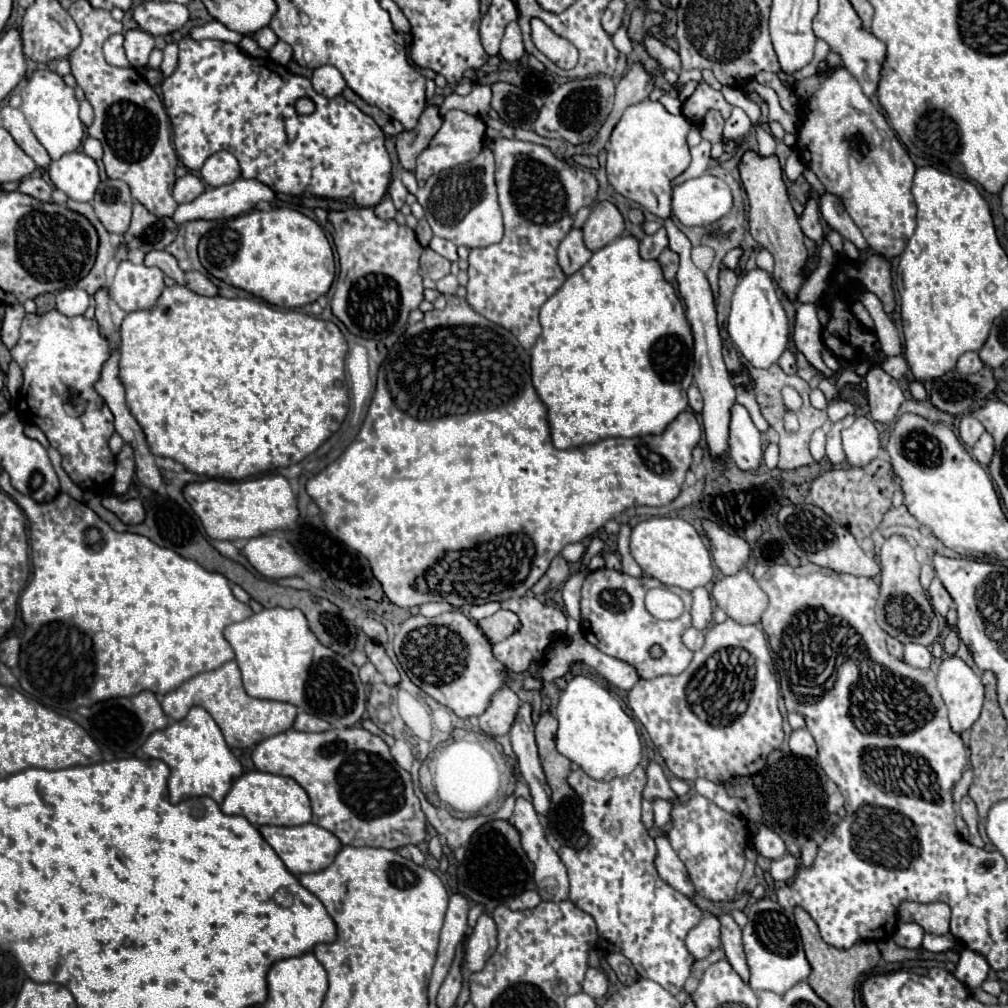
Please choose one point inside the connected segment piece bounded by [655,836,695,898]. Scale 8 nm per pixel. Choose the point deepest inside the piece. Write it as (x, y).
(671, 869)

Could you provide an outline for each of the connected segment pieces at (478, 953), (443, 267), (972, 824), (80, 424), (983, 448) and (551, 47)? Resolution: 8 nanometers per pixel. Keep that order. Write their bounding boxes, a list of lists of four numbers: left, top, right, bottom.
[[465,914,497,972],[421,248,451,280],[959,796,983,846],[11,310,115,492],[971,434,993,466],[531,20,577,68]]

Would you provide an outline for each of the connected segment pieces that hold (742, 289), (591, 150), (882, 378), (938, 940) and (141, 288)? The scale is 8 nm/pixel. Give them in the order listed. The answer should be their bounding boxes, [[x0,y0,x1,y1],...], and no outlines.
[[727,268,789,368],[581,62,655,156],[865,362,905,424],[921,934,955,952],[109,260,165,312]]

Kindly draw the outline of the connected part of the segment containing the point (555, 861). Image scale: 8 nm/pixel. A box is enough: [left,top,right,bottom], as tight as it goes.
[511,798,569,902]

